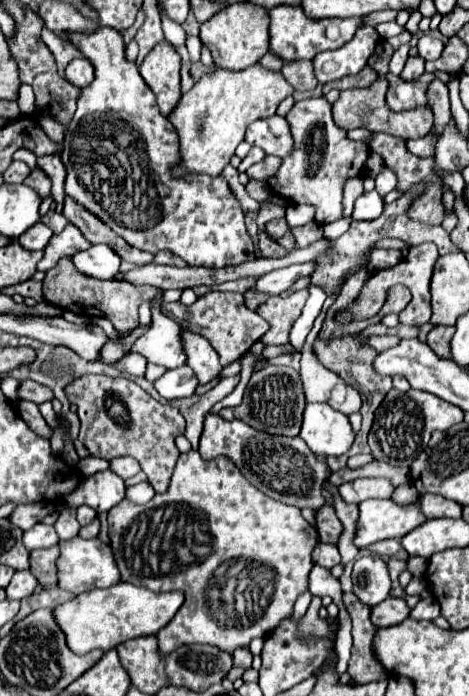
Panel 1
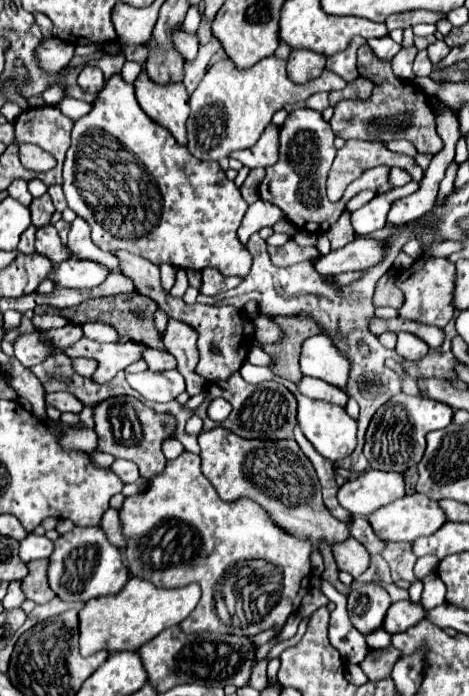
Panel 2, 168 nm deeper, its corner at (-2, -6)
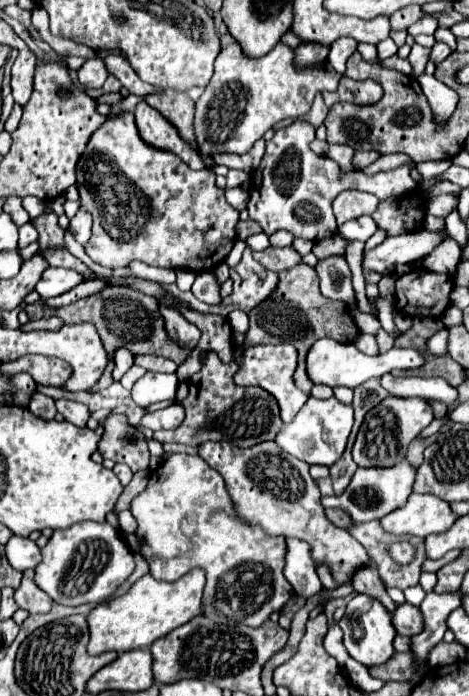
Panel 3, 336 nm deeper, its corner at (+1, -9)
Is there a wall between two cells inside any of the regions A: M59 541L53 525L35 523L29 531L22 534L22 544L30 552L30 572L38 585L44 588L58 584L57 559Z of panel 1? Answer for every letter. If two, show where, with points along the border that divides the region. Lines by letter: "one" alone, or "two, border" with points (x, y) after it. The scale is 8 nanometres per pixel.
A: two, border (56, 545), (42, 548), (29, 551)

